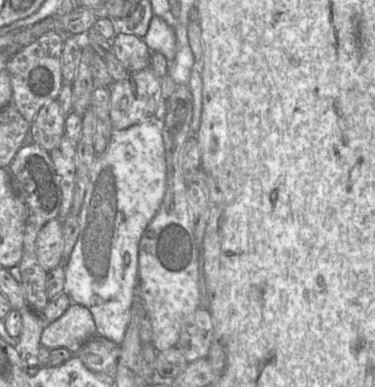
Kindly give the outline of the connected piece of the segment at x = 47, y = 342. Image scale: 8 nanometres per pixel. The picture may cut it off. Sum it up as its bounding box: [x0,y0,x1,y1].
[40,302,96,354]

